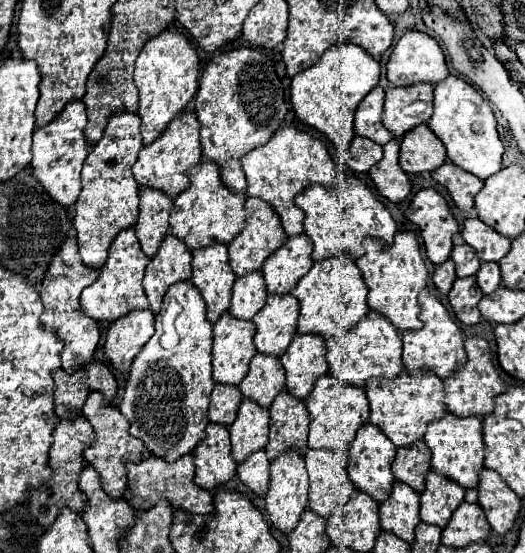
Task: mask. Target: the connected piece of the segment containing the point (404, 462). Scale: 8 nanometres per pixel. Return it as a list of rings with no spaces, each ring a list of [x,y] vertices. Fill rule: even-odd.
[[[417,441],[409,447],[399,447],[395,461],[391,465],[395,479],[409,483],[415,491],[423,491],[425,473],[429,469],[429,449],[423,441]]]

